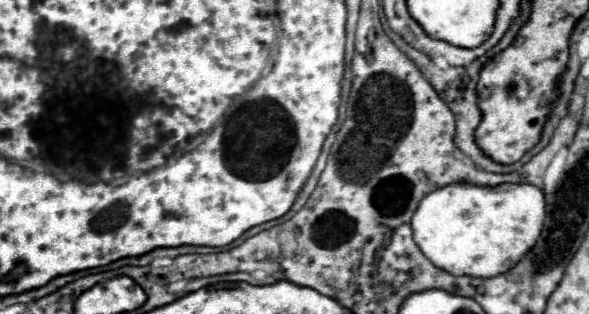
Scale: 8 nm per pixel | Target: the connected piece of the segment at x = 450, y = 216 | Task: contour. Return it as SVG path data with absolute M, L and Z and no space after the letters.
M454 183L426 195L410 225L416 245L436 267L452 275L488 279L510 271L536 245L544 219L546 201L536 185L504 183L498 187L474 187Z

